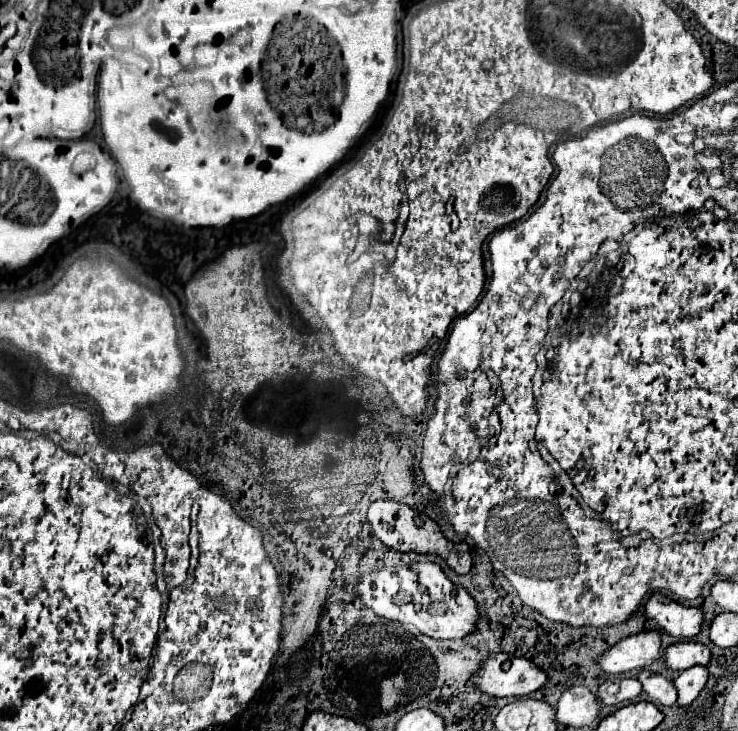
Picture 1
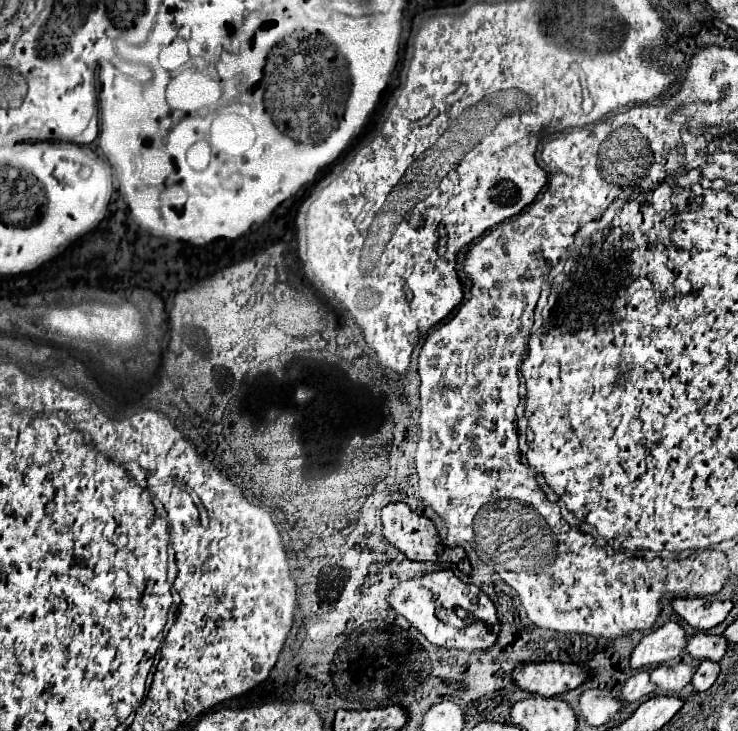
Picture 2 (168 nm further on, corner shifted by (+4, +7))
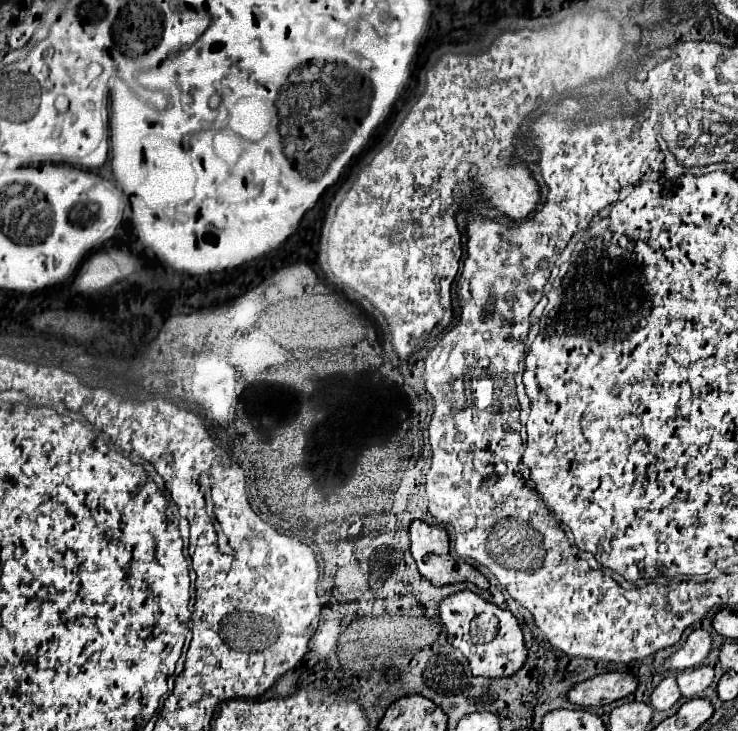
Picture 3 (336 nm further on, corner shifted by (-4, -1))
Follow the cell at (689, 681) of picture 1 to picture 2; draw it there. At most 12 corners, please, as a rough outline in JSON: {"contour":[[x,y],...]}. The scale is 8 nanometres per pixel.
{"contour":[[703,659],[691,677],[693,691],[707,691],[719,663]]}

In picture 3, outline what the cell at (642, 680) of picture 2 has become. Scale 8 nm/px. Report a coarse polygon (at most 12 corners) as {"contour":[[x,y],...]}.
{"contour":[[665,677],[651,695],[651,707],[671,709],[681,691],[675,677]]}

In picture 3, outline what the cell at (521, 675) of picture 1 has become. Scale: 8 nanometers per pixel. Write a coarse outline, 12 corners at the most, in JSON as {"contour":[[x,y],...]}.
{"contour":[[603,673],[575,685],[581,707],[619,701],[639,687],[633,673]]}

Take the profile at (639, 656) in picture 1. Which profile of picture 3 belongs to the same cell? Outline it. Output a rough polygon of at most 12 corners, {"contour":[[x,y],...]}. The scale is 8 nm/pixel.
{"contour":[[695,629],[685,645],[665,659],[671,671],[695,669],[713,649],[713,637]]}

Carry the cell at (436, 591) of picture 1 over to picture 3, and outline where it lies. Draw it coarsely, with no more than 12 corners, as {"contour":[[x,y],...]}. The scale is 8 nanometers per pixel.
{"contour":[[471,591],[443,599],[449,643],[473,675],[511,677],[517,619]]}

